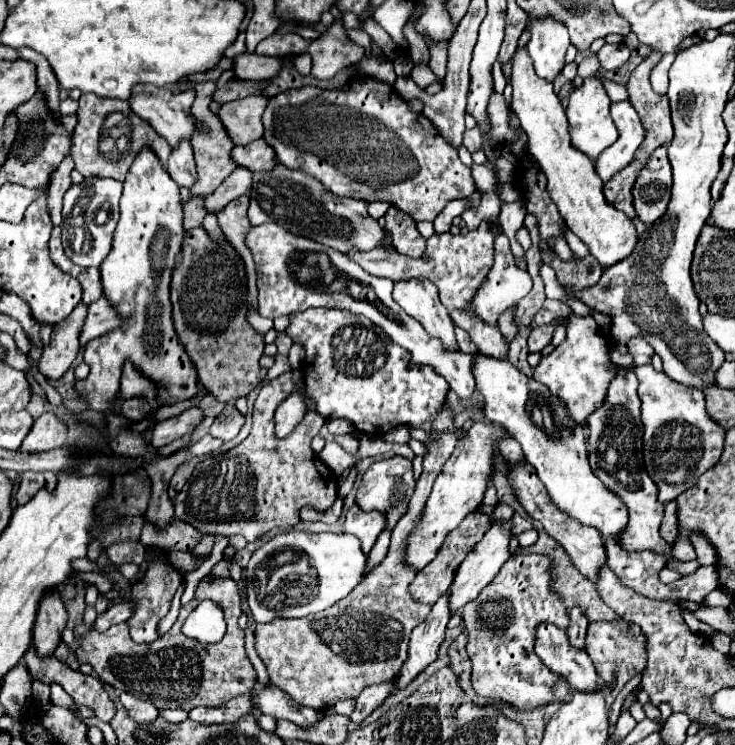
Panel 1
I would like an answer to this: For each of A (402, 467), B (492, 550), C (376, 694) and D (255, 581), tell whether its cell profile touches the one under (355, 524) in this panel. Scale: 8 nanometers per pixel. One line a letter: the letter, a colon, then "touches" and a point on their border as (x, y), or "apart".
A: touches (372, 511)
B: apart
C: apart
D: touches (358, 540)

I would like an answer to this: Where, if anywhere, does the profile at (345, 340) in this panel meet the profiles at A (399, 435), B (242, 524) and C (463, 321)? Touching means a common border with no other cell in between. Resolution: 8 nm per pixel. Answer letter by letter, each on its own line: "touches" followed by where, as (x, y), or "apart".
A: touches (393, 428)
B: touches (316, 407)
C: apart

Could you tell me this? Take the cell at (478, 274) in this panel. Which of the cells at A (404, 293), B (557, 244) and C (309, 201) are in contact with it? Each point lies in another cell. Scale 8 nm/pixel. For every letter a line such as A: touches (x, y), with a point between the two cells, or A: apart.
A: touches (431, 283)
B: apart
C: touches (371, 248)

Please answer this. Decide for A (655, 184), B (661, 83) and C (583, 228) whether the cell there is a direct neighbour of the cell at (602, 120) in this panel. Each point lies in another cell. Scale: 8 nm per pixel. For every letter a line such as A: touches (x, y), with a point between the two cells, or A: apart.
A: apart
B: apart
C: touches (573, 144)

